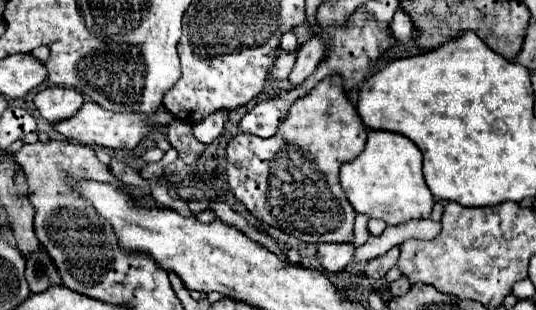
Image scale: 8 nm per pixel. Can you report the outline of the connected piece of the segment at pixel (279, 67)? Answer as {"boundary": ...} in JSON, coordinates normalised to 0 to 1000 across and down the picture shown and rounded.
{"boundary":[[[522,168],[511,213],[504,219],[504,239],[515,252],[515,258],[530,258],[537,252],[537,232],[545,226],[545,206],[552,200],[552,168],[549,174],[534,174],[534,168]]]}

